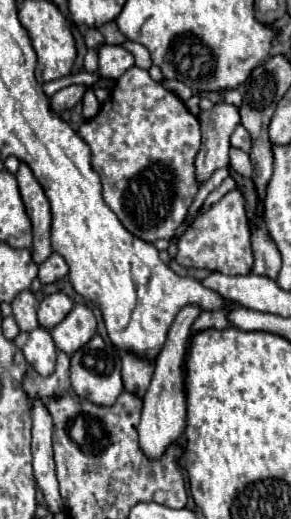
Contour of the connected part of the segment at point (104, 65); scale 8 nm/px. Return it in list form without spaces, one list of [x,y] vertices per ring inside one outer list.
[[[101,45],[99,47],[99,73],[107,79],[117,79],[133,67],[133,55],[119,45]]]

